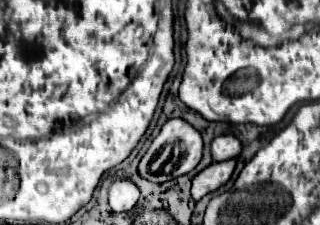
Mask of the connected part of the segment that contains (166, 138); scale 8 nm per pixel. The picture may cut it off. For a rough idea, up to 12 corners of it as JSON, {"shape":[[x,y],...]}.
{"shape":[[168,119],[138,163],[142,179],[172,181],[202,157],[200,133]]}

